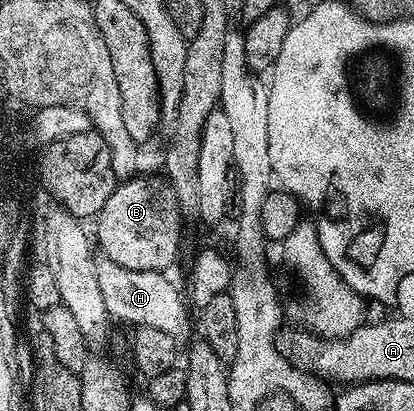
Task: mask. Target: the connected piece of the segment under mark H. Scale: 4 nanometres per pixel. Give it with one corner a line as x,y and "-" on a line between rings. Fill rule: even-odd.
106,257
96,262
95,268
97,285
101,285
101,298
105,300
105,309
112,320
131,323
132,328
161,329
161,333
168,333
177,343
188,342
192,338
193,319
187,316
188,304
185,299
183,304
178,289
166,279
168,276
164,272
127,271

